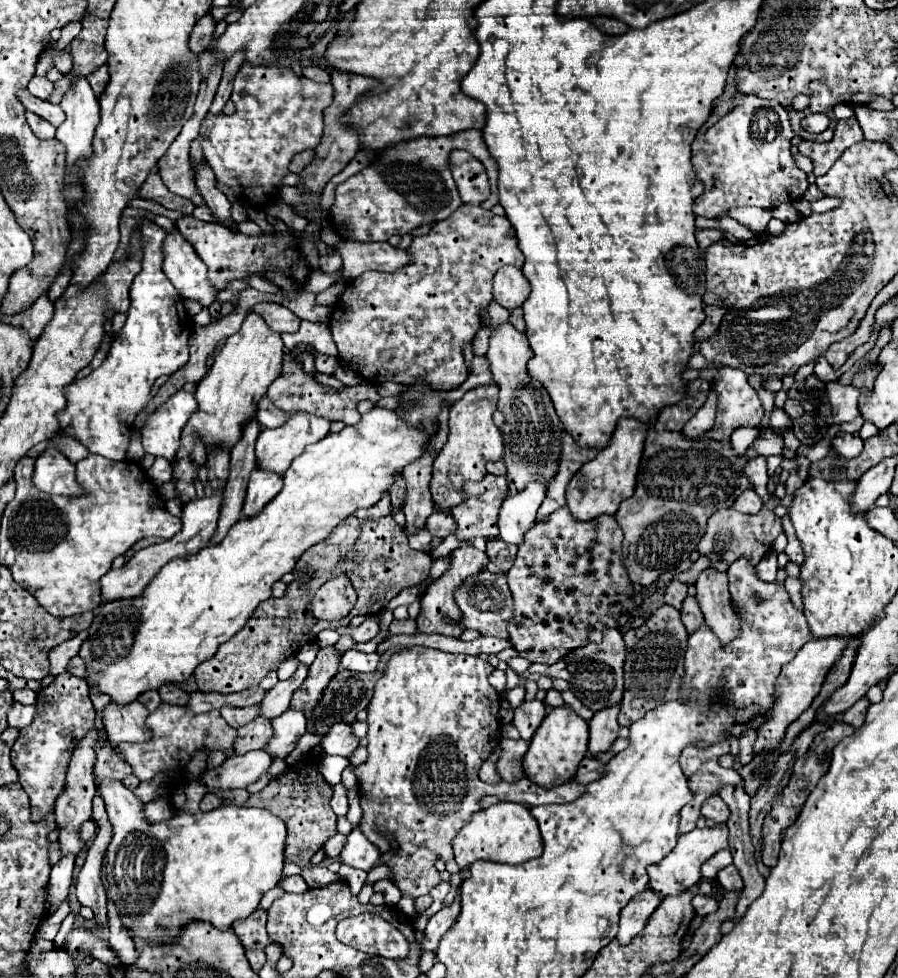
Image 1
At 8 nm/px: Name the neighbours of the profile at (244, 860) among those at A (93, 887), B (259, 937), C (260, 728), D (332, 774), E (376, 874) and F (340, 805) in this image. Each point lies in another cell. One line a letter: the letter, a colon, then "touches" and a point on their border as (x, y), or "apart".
A: touches (108, 819)
B: touches (245, 917)
C: apart
D: apart
E: apart
F: apart

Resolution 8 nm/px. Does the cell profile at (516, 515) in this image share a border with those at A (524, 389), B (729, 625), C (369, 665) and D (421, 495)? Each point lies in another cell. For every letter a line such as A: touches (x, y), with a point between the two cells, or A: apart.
A: touches (526, 486)
B: apart
C: apart
D: apart

